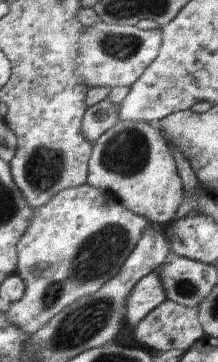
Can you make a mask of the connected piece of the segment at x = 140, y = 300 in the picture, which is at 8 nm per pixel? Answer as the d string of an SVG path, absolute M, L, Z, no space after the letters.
M157 271L149 273L139 280L135 289L131 291L131 295L127 297L125 322L134 329L137 323L160 303L163 303L166 297L166 290L163 289L163 281L159 273Z

